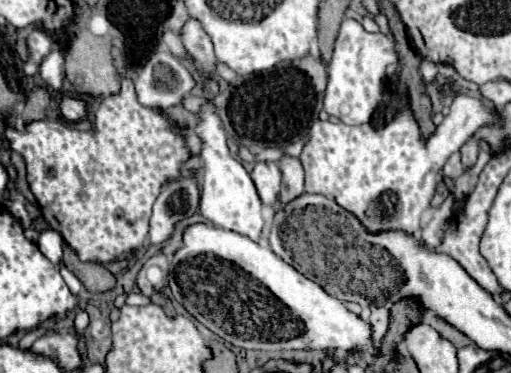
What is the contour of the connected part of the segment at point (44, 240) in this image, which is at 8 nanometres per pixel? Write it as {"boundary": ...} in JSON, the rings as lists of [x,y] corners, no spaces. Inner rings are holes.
{"boundary":[[[52,229],[42,231],[40,241],[38,241],[38,247],[40,247],[40,251],[42,251],[56,267],[60,265],[60,259],[62,259],[62,245],[64,245],[64,241],[62,241],[62,237],[60,237],[56,231],[52,231]]]}

